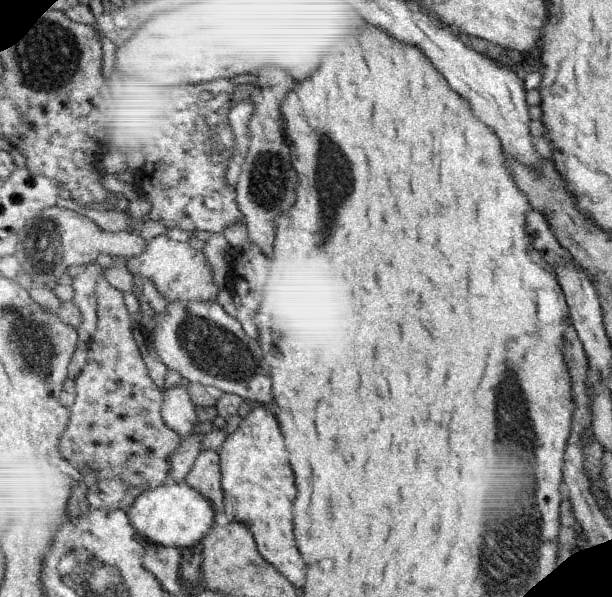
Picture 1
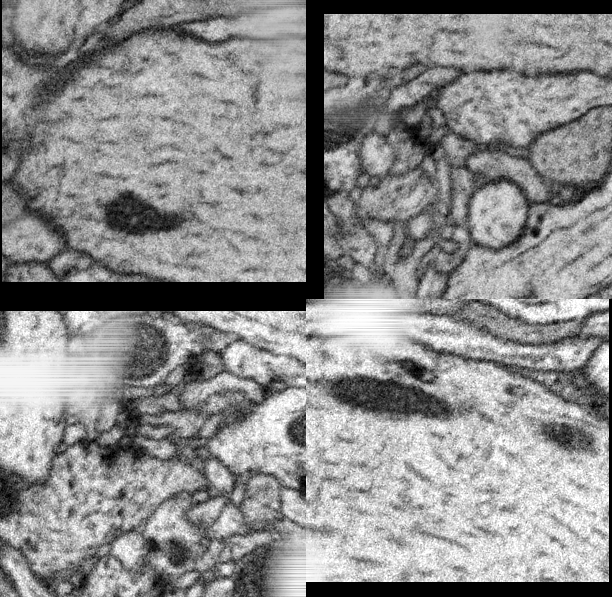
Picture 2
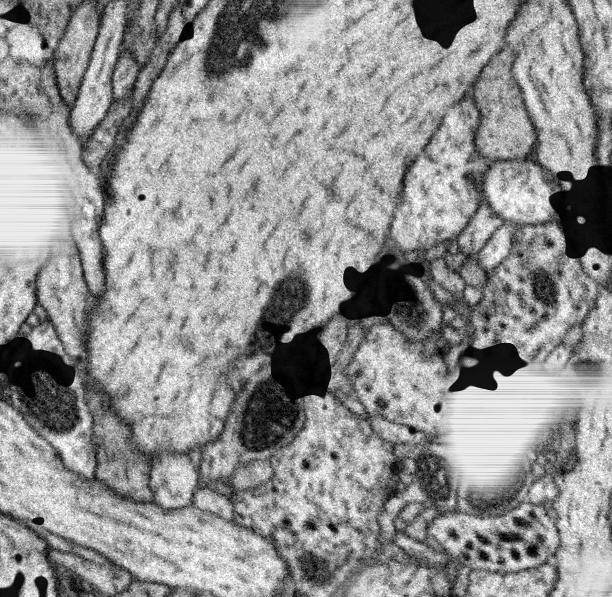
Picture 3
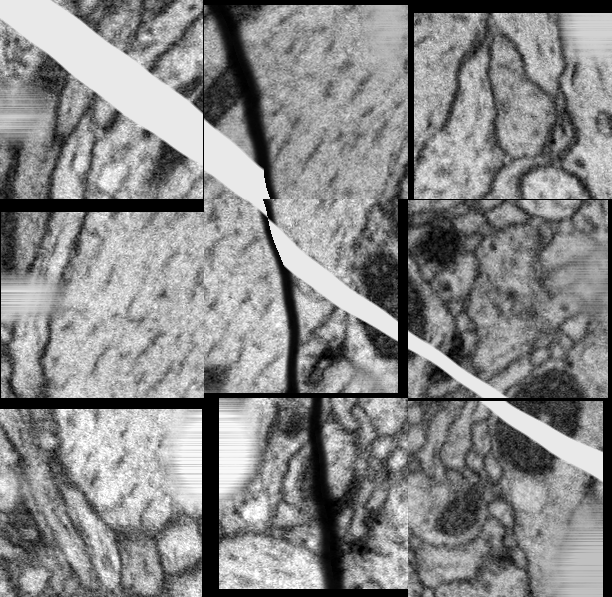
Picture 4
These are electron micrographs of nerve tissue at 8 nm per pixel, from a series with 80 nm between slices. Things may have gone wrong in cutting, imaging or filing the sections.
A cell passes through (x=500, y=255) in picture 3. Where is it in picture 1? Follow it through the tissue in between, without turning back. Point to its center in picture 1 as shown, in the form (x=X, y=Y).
(x=179, y=411)

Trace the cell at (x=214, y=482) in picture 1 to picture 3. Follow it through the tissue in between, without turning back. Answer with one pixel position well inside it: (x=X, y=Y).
(x=485, y=222)

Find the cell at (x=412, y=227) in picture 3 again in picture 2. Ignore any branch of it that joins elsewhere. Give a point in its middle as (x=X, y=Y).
(x=504, y=106)

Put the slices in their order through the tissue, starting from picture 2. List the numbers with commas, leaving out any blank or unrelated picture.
2, 4, 1, 3

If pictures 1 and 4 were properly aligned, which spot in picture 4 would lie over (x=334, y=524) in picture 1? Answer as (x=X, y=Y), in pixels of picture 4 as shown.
(x=418, y=90)

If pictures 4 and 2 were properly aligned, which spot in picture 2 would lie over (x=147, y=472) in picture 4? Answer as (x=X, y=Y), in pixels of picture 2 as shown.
(x=108, y=180)

